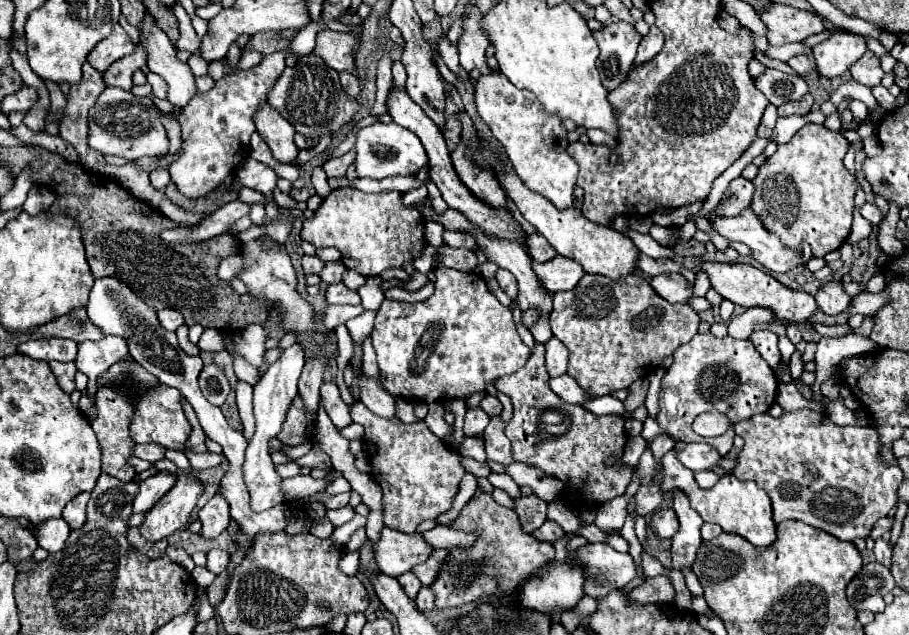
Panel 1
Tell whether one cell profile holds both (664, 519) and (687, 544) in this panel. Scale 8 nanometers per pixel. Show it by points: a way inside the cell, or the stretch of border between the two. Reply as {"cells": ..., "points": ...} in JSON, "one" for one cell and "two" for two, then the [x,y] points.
{"cells":"two","points":[[672,508],[675,511],[675,514],[677,515],[679,521],[679,529],[677,530],[677,533],[675,534],[675,536],[673,536],[672,539]]}

